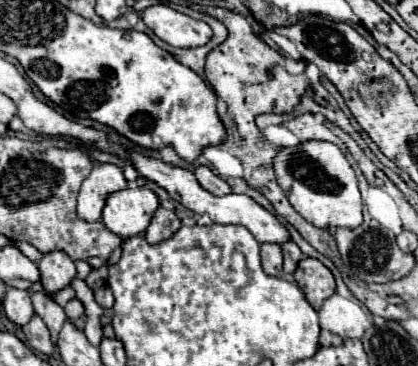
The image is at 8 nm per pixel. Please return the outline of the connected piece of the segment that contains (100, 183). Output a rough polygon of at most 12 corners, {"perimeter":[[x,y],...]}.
{"perimeter":[[102,163],[84,179],[78,217],[102,221],[110,193],[126,189],[122,169]]}

